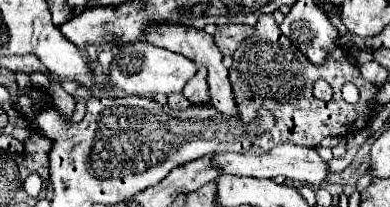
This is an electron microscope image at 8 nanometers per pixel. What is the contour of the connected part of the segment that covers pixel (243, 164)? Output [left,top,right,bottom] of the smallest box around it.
[212,143,332,185]

